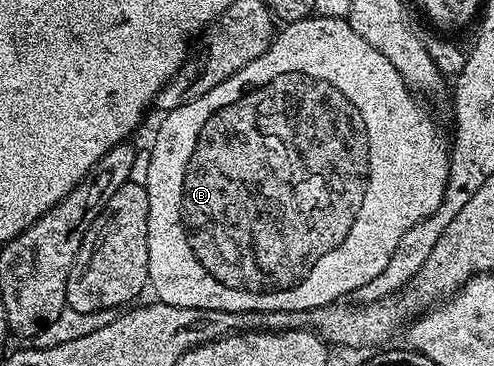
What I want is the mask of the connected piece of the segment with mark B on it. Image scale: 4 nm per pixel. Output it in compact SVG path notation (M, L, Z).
M311 16L299 22L291 22L283 25L281 29L275 33L274 43L270 45L268 52L264 52L264 56L252 60L252 64L248 64L243 70L236 72L236 76L224 80L224 84L212 88L212 92L204 92L204 96L200 96L180 108L169 111L169 113L165 115L166 119L159 124L158 131L154 134L154 143L150 146L150 163L146 166L146 178L144 177L144 185L148 192L147 246L148 272L150 273L149 285L152 287L152 290L154 288L155 292L158 293L155 294L157 301L176 304L184 308L220 308L221 310L311 310L312 308L326 306L329 302L337 302L345 299L347 296L353 295L350 294L353 290L361 291L369 282L376 280L376 276L380 276L380 272L384 272L384 268L388 268L388 264L396 252L396 244L400 244L404 232L408 232L408 228L412 228L421 218L432 216L432 212L436 212L436 208L440 208L440 200L444 200L444 188L448 184L451 151L448 149L447 143L445 146L445 144L438 139L438 130L434 127L433 120L418 107L417 100L419 101L400 76L400 72L396 72L396 68L392 64L388 64L388 60L379 50L372 48L372 44L365 42L363 38L350 27L349 21L341 18Z

